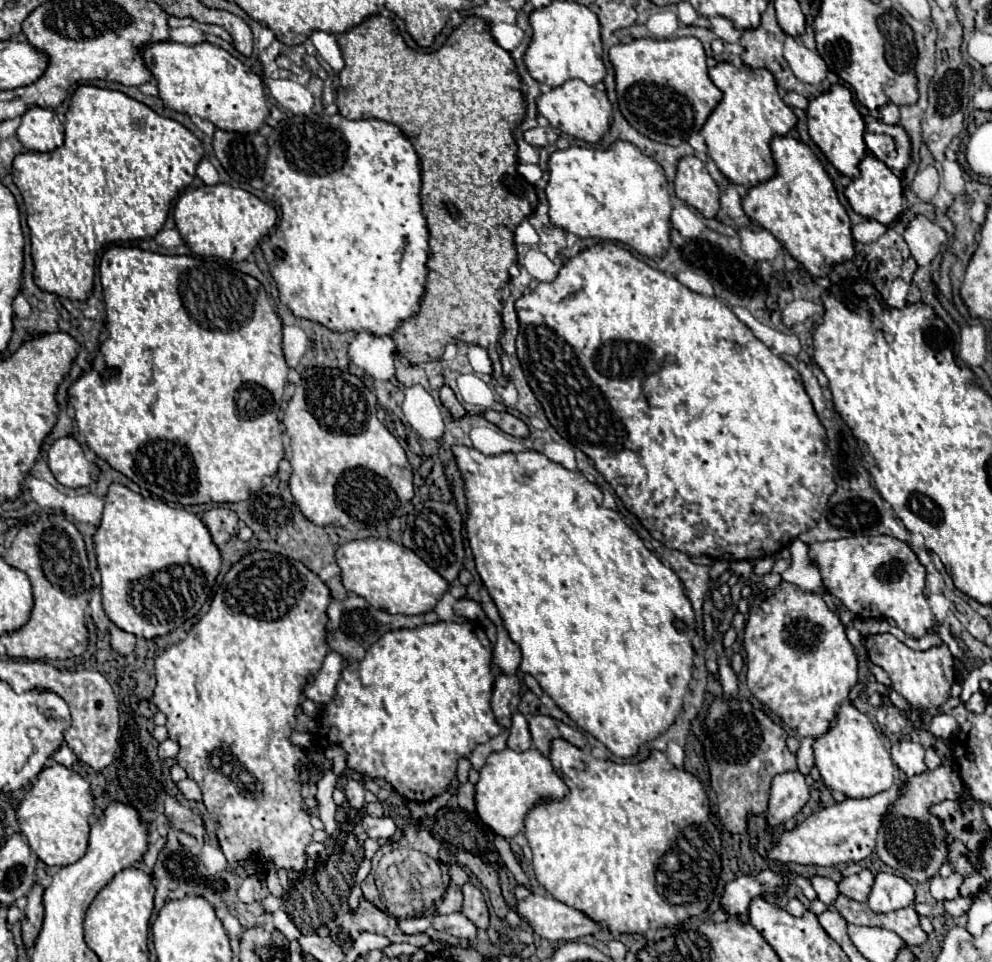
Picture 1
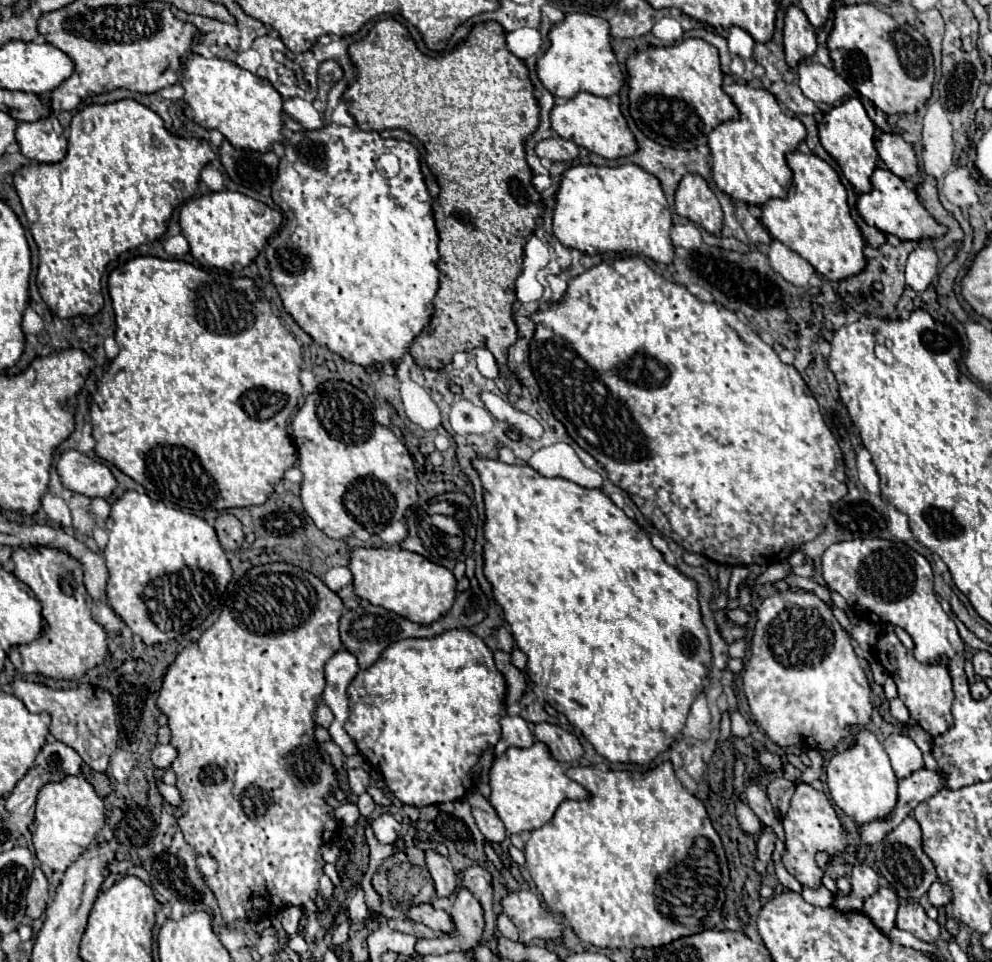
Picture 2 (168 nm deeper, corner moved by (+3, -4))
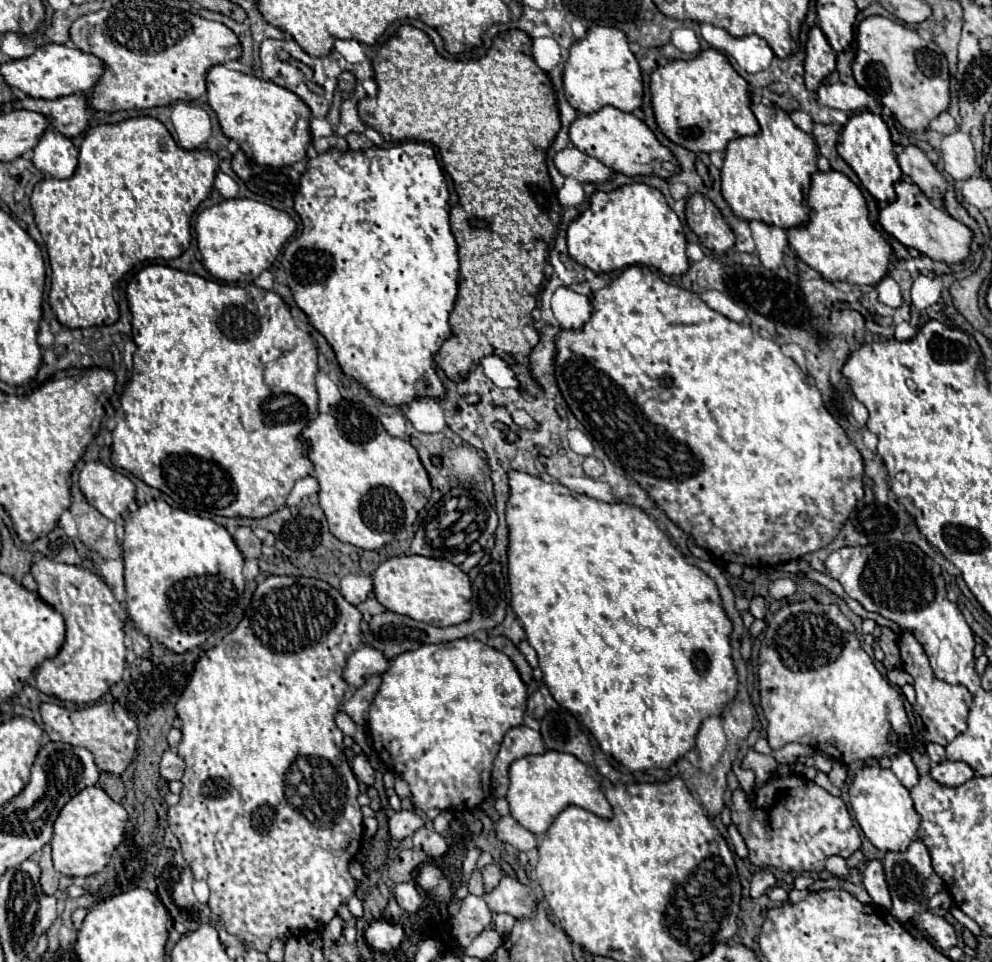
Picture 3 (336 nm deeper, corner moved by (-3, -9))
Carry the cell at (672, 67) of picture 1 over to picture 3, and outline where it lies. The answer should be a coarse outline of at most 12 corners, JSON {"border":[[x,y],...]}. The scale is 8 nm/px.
{"border":[[718,49],[658,65],[660,131],[692,153],[760,131]]}

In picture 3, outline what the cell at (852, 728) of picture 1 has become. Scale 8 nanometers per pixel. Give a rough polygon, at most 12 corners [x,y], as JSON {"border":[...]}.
{"border":[[864,765],[848,793],[854,819],[882,853],[918,837],[910,791]]}

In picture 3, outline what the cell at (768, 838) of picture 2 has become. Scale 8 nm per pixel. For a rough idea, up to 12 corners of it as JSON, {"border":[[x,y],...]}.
{"border":[[768,869],[752,875],[752,897],[760,897],[776,885],[776,877]]}

